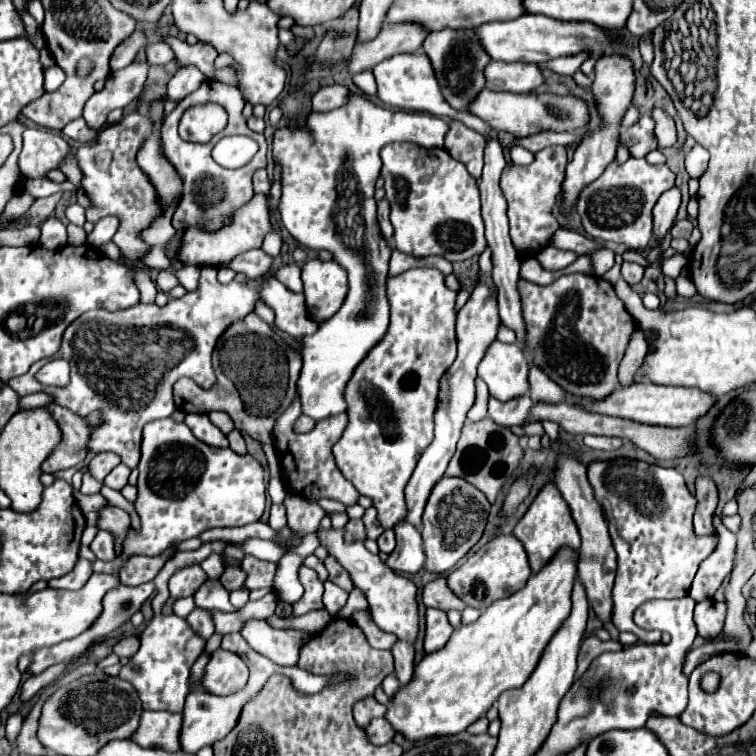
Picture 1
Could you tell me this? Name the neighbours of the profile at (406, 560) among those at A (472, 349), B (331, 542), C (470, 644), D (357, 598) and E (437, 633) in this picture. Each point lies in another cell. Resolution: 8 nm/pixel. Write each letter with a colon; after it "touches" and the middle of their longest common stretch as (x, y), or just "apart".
A: touches (413, 525)
B: touches (394, 570)
C: apart
D: apart
E: apart

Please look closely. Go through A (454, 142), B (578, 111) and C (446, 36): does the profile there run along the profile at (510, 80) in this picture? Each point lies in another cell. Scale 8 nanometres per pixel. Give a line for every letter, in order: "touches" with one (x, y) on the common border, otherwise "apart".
A: apart
B: touches (509, 91)
C: touches (484, 74)

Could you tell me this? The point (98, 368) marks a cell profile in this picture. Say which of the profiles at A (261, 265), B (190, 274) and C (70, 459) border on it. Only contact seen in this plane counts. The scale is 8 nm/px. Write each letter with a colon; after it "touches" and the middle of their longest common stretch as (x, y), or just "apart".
A: touches (256, 278)
B: touches (197, 281)
C: touches (82, 416)

